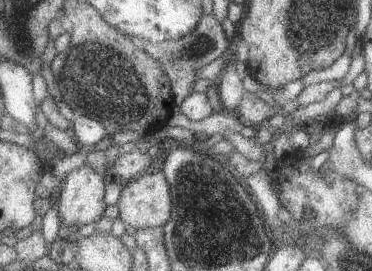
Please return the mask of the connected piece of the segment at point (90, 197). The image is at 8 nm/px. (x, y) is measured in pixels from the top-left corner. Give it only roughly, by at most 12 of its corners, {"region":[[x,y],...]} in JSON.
{"region":[[89,164],[68,172],[58,214],[81,229],[104,216],[105,180]]}

